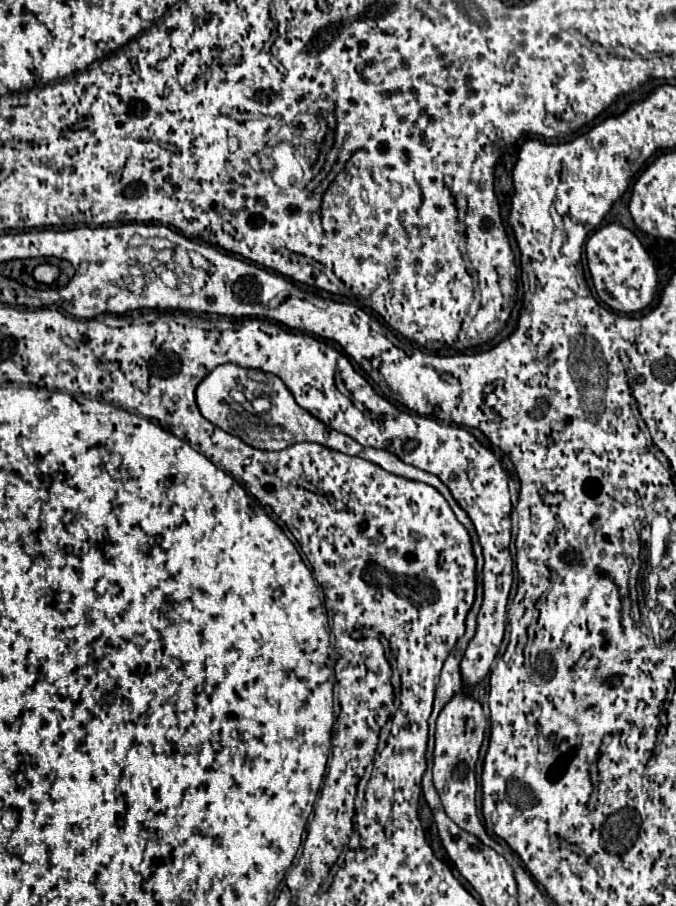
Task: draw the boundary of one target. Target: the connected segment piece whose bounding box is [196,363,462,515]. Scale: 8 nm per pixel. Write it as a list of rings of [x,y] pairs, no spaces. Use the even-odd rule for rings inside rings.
[[[226,363],[226,365],[218,365],[196,389],[196,403],[200,407],[200,413],[210,421],[214,423],[216,427],[224,429],[226,433],[232,433],[236,437],[240,437],[246,445],[254,447],[254,449],[266,449],[266,451],[280,451],[280,449],[286,449],[290,445],[296,445],[296,443],[304,443],[304,441],[312,441],[312,443],[320,443],[328,449],[334,449],[334,451],[340,451],[340,453],[346,453],[346,455],[358,455],[362,459],[368,459],[376,465],[380,465],[382,469],[394,473],[394,475],[402,475],[406,479],[412,479],[412,481],[422,481],[422,483],[428,483],[432,487],[436,487],[444,499],[452,505],[454,513],[456,515],[462,515],[462,509],[454,503],[448,487],[432,473],[426,473],[422,469],[416,469],[412,465],[406,465],[402,463],[394,453],[390,451],[384,451],[384,449],[374,449],[374,447],[364,447],[360,443],[356,443],[352,437],[344,435],[344,433],[338,433],[330,427],[326,427],[322,421],[318,421],[314,415],[310,415],[308,411],[304,411],[302,407],[298,407],[298,403],[294,401],[294,397],[290,395],[290,391],[282,385],[282,381],[274,379],[274,383],[256,383],[254,379],[250,379],[248,375],[248,369],[244,367],[238,367],[238,365],[232,365],[232,363]],[[232,389],[238,389],[238,391],[246,391],[246,389],[252,389],[252,391],[260,391],[262,397],[266,397],[270,401],[270,409],[266,413],[260,413],[260,415],[254,415],[254,413],[248,413],[244,409],[234,409],[234,399],[230,397],[230,391]]]

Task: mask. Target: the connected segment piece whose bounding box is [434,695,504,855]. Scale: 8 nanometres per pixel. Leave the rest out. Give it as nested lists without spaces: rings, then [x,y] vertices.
[[[456,695],[450,703],[440,711],[436,721],[435,747],[434,747],[434,785],[442,799],[446,815],[464,831],[476,835],[484,845],[492,847],[500,855],[504,847],[488,837],[476,807],[476,773],[475,767],[479,757],[484,736],[489,727],[489,720],[482,711],[480,703],[470,699],[468,695]]]

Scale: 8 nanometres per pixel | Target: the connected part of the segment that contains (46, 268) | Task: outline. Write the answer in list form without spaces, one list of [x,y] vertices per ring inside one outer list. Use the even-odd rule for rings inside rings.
[[[42,263],[38,267],[34,267],[32,271],[32,277],[36,283],[46,283],[46,285],[52,285],[60,279],[60,269],[56,265],[50,265],[50,263]]]

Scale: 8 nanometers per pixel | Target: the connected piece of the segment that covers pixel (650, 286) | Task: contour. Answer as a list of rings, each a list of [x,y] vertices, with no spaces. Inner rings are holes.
[[[618,223],[600,227],[586,243],[586,261],[592,273],[592,281],[596,281],[597,296],[610,309],[620,313],[634,313],[650,305],[656,292],[656,261],[646,253],[630,229]]]

